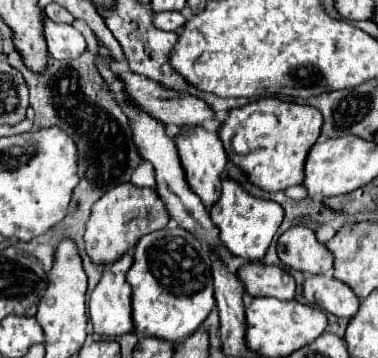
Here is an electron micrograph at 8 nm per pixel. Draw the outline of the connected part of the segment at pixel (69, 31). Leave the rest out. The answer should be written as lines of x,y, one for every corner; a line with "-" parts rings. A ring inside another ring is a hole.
46,18
44,34
48,42
48,52
56,60
72,60
72,58
78,58
86,50
84,36
70,24
58,24

